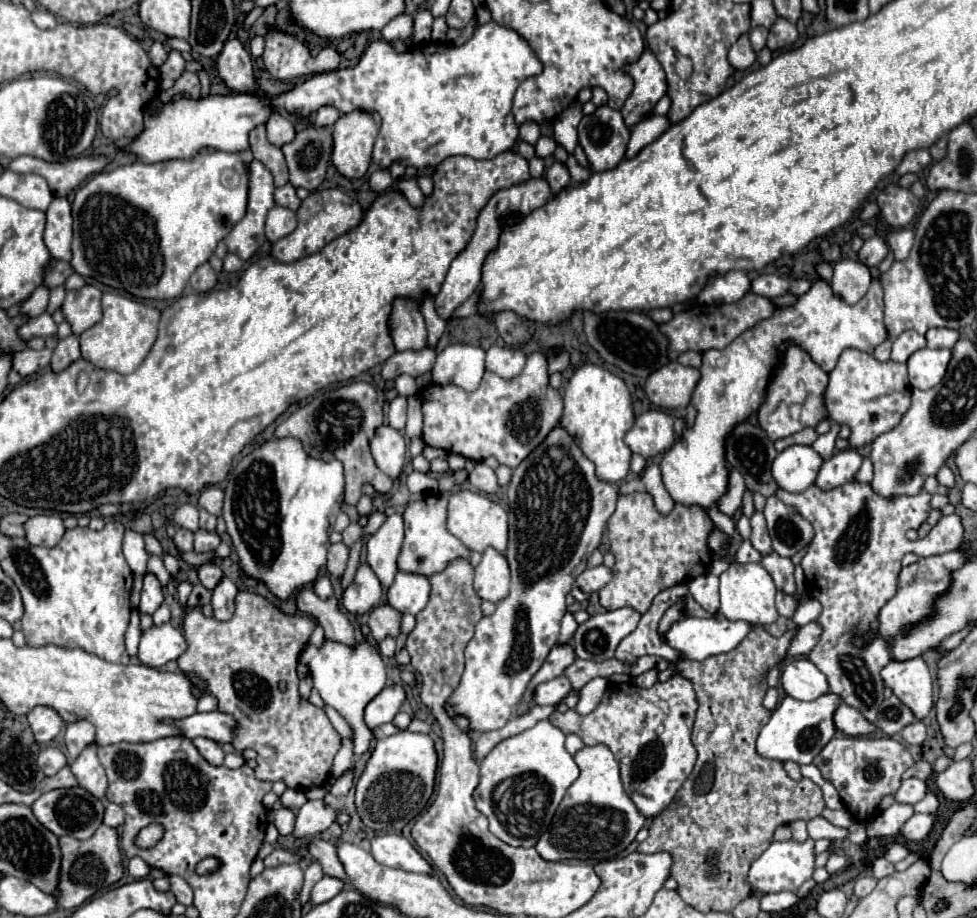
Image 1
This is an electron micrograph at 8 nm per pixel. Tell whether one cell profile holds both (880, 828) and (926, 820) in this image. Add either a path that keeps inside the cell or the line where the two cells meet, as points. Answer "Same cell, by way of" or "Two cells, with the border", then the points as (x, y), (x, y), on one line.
Two cells, with the border (899, 834), (900, 830), (902, 829), (902, 826), (904, 826), (904, 824), (906, 824), (906, 822), (915, 813)

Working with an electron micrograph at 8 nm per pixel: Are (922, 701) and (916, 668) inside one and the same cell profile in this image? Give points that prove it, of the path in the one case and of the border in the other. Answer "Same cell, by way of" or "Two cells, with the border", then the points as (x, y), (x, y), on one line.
Same cell, by way of (920, 685)

